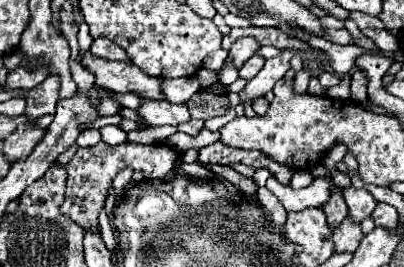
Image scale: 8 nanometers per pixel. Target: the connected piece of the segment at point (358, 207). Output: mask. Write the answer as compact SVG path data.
M344 188L344 200L348 204L348 210L350 210L350 218L354 222L362 222L364 218L368 218L374 208L376 208L376 200L374 196L370 196L368 190L360 188Z

